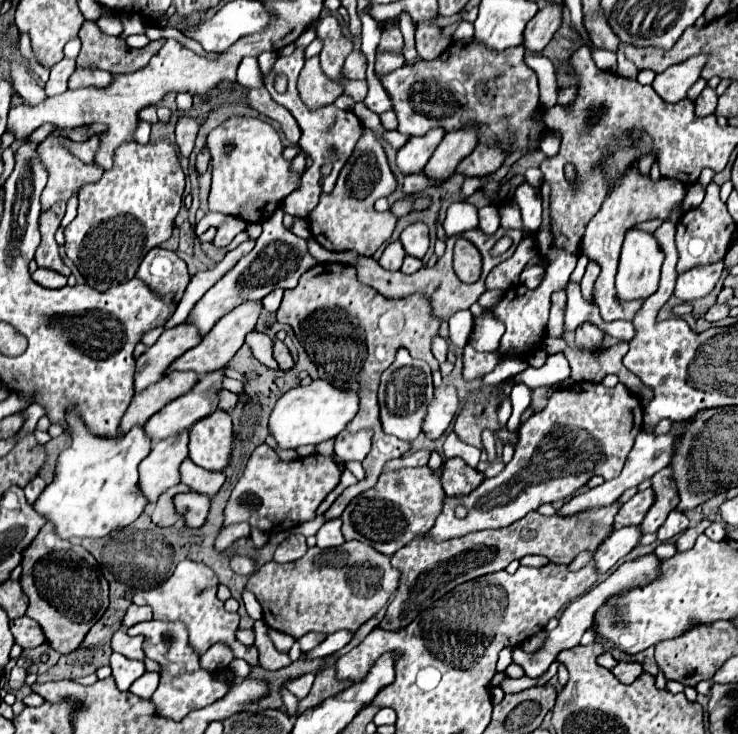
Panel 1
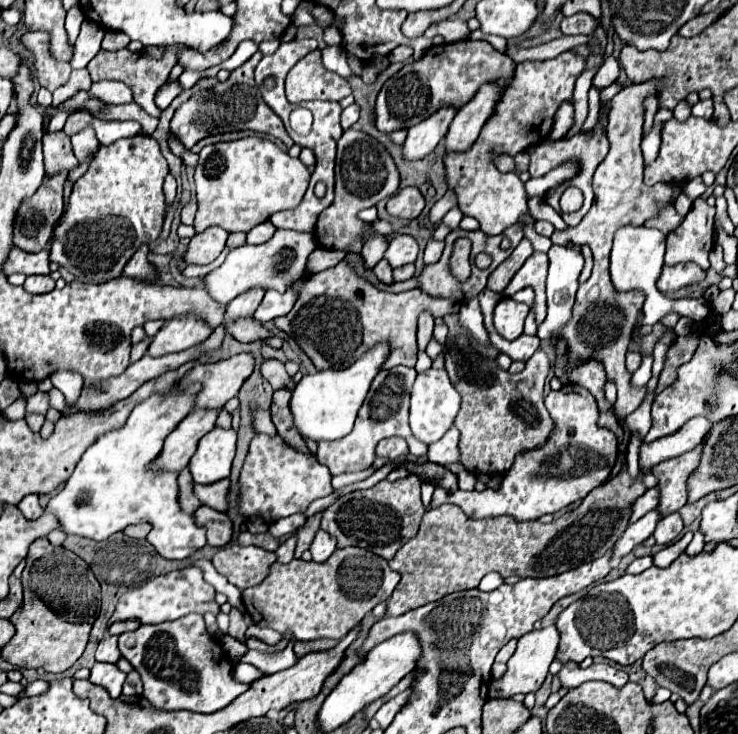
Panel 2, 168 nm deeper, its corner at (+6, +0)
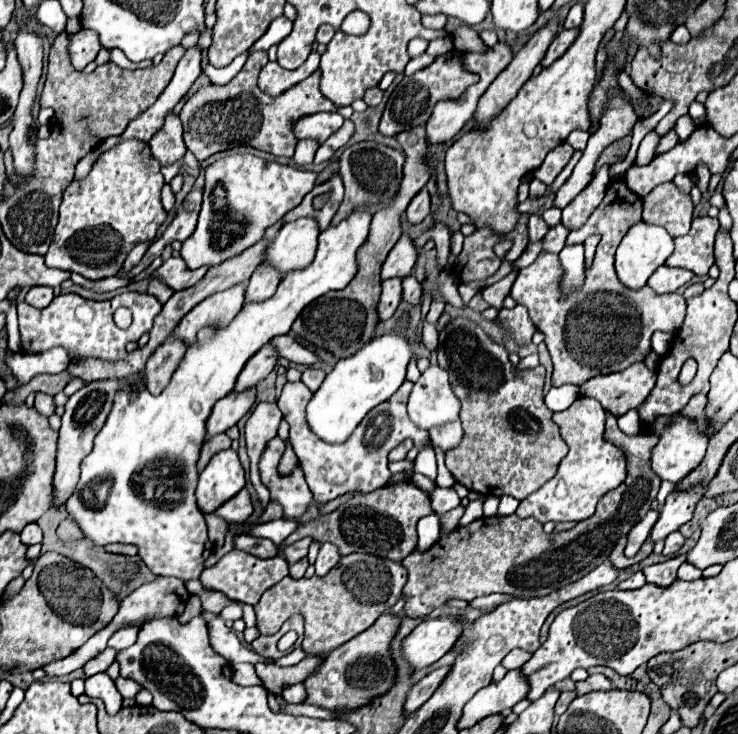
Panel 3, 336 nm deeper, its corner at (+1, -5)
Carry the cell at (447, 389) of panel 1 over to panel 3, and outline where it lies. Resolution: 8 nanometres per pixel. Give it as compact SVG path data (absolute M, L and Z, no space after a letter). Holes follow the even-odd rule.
M431 364L413 386L409 416L423 430L459 418L459 400L451 392L447 372L437 364Z

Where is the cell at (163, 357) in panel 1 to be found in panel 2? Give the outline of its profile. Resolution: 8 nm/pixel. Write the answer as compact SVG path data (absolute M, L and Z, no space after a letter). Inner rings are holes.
M170 319L164 327L154 335L148 355L162 357L166 353L178 353L202 343L210 335L210 327L200 319Z

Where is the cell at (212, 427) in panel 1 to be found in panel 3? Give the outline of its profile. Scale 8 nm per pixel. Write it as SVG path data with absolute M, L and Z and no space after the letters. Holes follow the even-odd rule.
M227 448L211 458L197 484L197 506L201 514L213 514L245 486L245 472L237 452Z

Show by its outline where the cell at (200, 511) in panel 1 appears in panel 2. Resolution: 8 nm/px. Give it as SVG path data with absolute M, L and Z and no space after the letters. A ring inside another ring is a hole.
M200 505L194 511L194 521L196 521L198 527L206 529L208 545L224 545L232 537L232 523L230 523L230 519L224 513L214 511L214 509L206 507L206 505Z

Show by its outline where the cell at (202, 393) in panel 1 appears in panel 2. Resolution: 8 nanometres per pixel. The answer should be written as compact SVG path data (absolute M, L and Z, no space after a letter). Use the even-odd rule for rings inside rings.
M248 353L234 355L216 363L196 363L190 373L186 373L178 387L188 389L190 383L200 381L202 389L196 395L196 409L218 409L226 401L238 395L242 383L250 377L254 369L254 359Z

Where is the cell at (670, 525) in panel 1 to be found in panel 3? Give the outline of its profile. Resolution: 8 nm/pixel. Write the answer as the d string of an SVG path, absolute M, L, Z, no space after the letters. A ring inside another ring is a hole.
M673 532L671 536L667 536L667 538L665 538L663 554L665 554L665 556L673 556L673 554L677 554L677 552L681 550L681 546L683 546L683 544L685 544L683 534L681 534L681 532Z

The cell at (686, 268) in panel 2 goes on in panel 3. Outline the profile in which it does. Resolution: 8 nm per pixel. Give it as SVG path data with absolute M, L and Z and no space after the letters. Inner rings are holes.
M663 266L651 274L651 280L647 282L647 286L651 286L657 294L667 294L667 292L675 292L677 288L689 284L691 278L693 278L693 272L689 270Z

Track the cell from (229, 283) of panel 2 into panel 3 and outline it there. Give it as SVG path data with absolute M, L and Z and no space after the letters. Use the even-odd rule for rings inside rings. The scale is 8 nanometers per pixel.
M299 218L295 222L287 222L273 244L267 248L265 260L275 266L283 274L307 268L315 258L319 224L313 218Z

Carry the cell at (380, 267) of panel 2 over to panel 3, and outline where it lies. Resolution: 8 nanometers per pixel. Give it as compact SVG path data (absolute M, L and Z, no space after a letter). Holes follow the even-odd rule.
M391 278L391 280L383 282L381 300L377 304L377 314L379 314L381 322L389 320L395 314L399 302L401 302L401 292L403 292L403 288L401 288L401 280L399 278Z

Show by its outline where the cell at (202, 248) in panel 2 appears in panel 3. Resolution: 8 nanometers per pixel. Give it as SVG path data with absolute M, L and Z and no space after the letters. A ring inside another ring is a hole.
M169 258L165 260L155 272L151 272L147 278L157 278L161 280L167 288L171 288L173 292L179 292L179 290L185 290L185 288L191 288L195 286L203 276L205 276L207 268L199 268L195 272L187 272L187 266L183 264L183 260L177 258Z

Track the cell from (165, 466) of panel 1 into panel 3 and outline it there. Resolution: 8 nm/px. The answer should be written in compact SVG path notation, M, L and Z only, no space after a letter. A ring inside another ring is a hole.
M249 388L243 392L233 392L225 398L221 398L211 412L211 418L207 420L207 438L225 432L227 428L235 426L255 404L257 390Z

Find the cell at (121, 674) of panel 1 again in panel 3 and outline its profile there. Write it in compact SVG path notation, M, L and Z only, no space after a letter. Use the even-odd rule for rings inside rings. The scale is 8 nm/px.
M105 672L95 674L95 676L85 680L85 694L91 696L91 698L101 698L109 714L117 714L119 708L121 708L123 698L117 694L113 680Z

